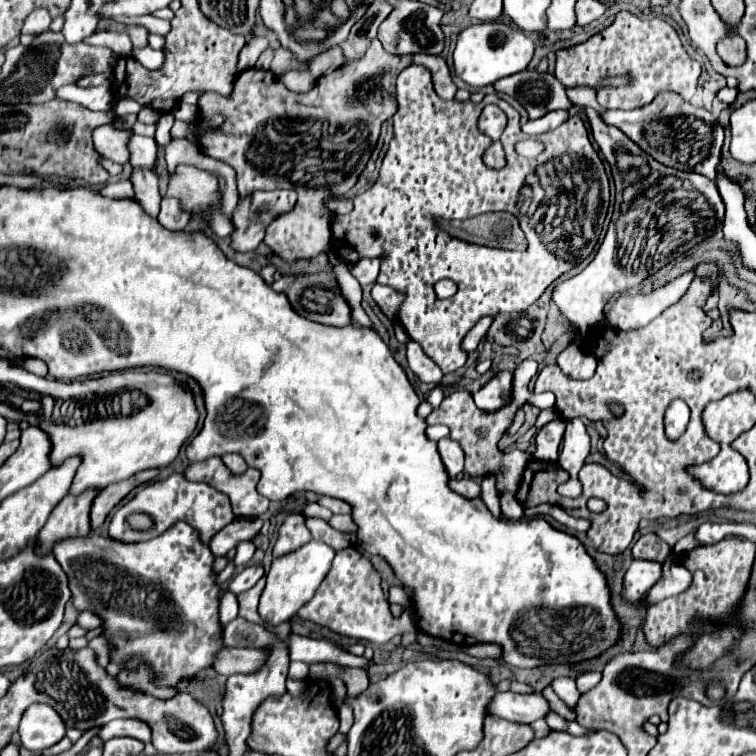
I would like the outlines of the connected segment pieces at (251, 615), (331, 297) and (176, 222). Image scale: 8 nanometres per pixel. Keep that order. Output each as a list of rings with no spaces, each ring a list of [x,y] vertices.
[[[266,575],[261,578],[261,581],[255,583],[253,589],[239,595],[239,617],[247,619],[247,621],[253,621],[253,623],[263,623],[259,613],[257,613],[257,603],[259,603],[265,584]]]
[[[325,273],[321,275],[283,275],[279,281],[273,283],[273,289],[287,293],[291,305],[303,317],[313,317],[313,321],[333,325],[333,327],[343,327],[349,323],[349,305],[341,297],[341,291],[335,279]]]
[[[163,197],[161,201],[161,213],[159,213],[159,223],[171,231],[179,231],[185,229],[187,223],[191,221],[189,211],[185,211],[181,207],[179,199],[171,199],[171,197]]]

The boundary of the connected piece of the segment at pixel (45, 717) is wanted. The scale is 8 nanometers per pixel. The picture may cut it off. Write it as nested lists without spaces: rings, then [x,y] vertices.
[[[45,703],[31,705],[19,723],[19,737],[21,745],[31,751],[43,751],[57,741],[61,741],[65,735],[65,723]]]

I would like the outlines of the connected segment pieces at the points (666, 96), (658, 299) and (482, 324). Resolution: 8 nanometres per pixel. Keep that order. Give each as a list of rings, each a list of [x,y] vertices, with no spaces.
[[[661,91],[645,107],[629,111],[603,111],[601,117],[605,123],[619,127],[629,139],[633,139],[645,153],[655,157],[659,163],[675,167],[679,171],[695,171],[709,179],[717,177],[717,165],[723,145],[723,127],[707,109],[693,107],[691,103],[683,101],[681,95]]]
[[[693,271],[673,279],[663,289],[655,289],[651,293],[639,293],[637,297],[621,295],[607,315],[607,325],[619,331],[629,331],[651,323],[661,311],[665,311],[669,305],[681,299],[691,279]]]
[[[483,317],[483,319],[479,319],[479,323],[465,335],[465,339],[463,339],[463,351],[471,353],[471,351],[473,351],[473,345],[479,345],[479,341],[486,336],[487,329],[489,329],[491,323],[493,323],[491,317]]]

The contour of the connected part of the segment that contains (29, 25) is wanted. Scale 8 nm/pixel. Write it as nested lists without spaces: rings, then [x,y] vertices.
[[[39,9],[39,11],[33,11],[27,19],[25,19],[25,25],[21,29],[21,33],[25,35],[41,35],[49,29],[51,25],[51,17],[45,9]]]

